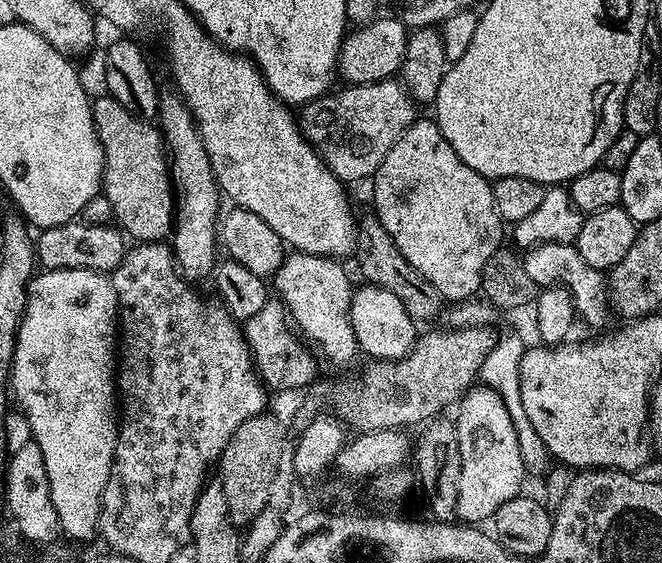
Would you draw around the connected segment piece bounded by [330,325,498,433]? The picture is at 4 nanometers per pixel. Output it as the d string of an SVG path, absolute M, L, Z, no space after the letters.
M472 325L468 328L444 329L421 333L411 351L402 359L373 361L363 372L359 382L342 384L330 396L336 413L350 428L359 433L384 431L386 429L407 429L414 424L424 424L441 415L448 406L452 407L471 389L479 377L482 362L490 350L494 350L498 339L491 327Z

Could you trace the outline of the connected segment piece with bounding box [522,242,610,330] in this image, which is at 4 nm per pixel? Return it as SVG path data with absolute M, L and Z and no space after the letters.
M546 242L545 244L535 244L523 253L522 259L526 266L526 274L540 288L553 286L567 288L572 295L572 305L576 307L577 317L581 321L584 319L590 327L600 328L596 330L604 330L609 327L607 324L610 308L606 303L605 273L599 268L591 268L582 258L582 254L576 248L575 243Z

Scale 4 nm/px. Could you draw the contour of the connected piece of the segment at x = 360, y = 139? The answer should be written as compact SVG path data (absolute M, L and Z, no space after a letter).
M397 79L379 80L378 83L354 84L344 89L324 93L301 107L298 123L303 136L311 142L324 164L346 184L374 176L390 147L401 137L418 116L418 108L407 87Z

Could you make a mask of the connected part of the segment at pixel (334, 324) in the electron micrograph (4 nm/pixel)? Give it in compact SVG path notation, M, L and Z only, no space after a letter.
M289 251L274 277L274 292L284 303L284 311L288 313L295 331L313 349L321 348L325 358L336 364L348 364L358 356L354 326L350 322L354 283L340 264L343 263L339 259L330 256Z

